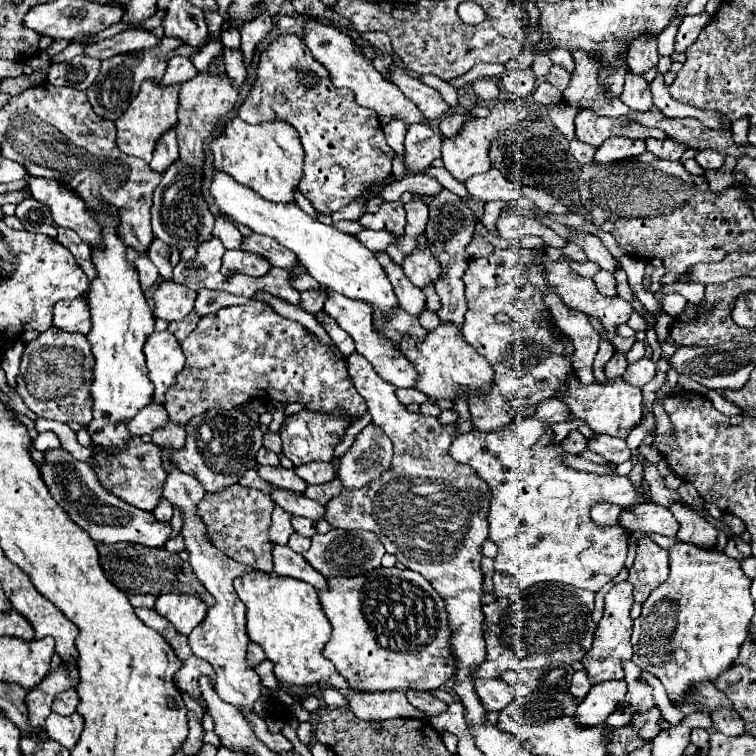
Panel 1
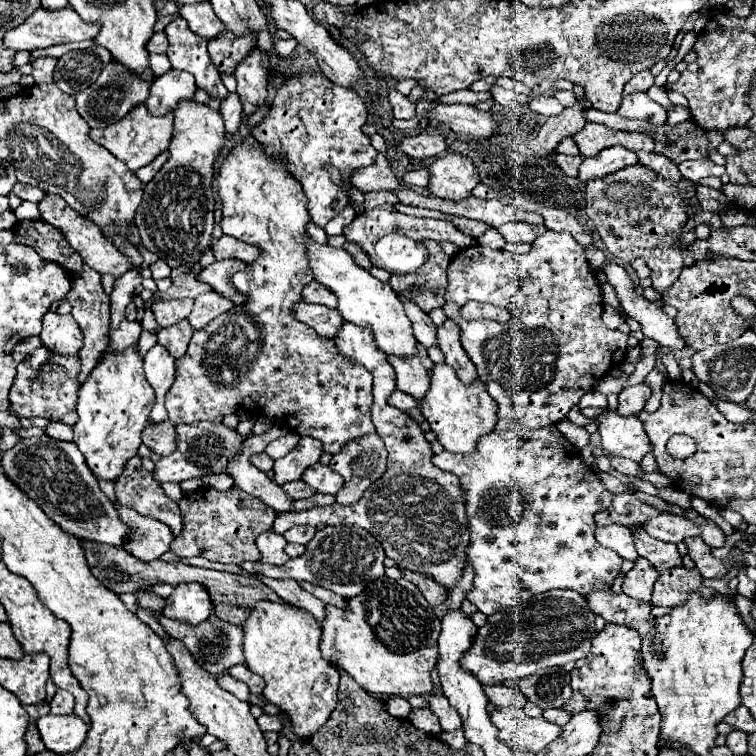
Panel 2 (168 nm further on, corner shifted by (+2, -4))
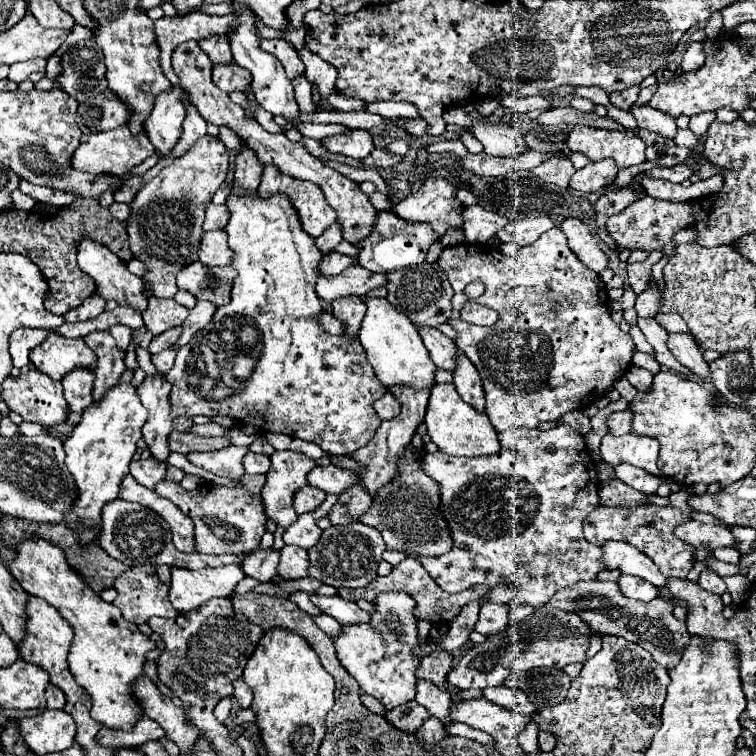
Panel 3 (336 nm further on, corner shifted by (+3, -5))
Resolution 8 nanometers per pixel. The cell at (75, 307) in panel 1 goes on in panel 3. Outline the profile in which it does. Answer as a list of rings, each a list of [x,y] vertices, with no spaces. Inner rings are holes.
[[[56,331],[30,351],[30,361],[42,373],[60,381],[70,369],[90,367],[94,369],[94,351],[84,343],[84,339],[68,339]]]

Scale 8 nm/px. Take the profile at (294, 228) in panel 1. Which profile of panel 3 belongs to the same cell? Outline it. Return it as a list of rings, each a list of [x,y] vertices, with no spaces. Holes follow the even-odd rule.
[[[362,297],[362,301],[368,307],[368,311],[360,329],[360,343],[380,383],[388,389],[392,385],[410,385],[416,389],[422,389],[424,385],[432,387],[436,383],[434,381],[436,365],[434,361],[430,361],[430,355],[426,353],[426,347],[420,339],[420,333],[416,331],[414,325],[410,325],[410,319],[398,309],[394,309],[394,305],[390,305],[388,299]]]

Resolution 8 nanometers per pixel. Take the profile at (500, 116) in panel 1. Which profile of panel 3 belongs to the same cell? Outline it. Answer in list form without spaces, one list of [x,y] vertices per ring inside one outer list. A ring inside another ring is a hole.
[[[428,177],[420,191],[402,199],[394,211],[406,221],[430,223],[438,237],[442,237],[448,227],[462,225],[464,205],[456,197],[458,189],[446,177]]]

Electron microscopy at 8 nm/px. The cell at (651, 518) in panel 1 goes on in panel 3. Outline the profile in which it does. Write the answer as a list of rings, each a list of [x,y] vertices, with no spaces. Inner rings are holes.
[[[686,521],[674,529],[674,535],[696,549],[718,549],[718,547],[730,547],[734,545],[732,533],[722,523],[698,523],[698,521]]]

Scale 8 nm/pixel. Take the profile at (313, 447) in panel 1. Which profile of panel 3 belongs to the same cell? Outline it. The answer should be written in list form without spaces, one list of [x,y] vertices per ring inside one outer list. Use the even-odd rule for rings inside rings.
[[[276,451],[270,459],[272,465],[262,489],[262,501],[268,517],[278,525],[288,527],[298,517],[292,507],[292,497],[298,489],[308,485],[306,475],[316,467],[316,461],[298,451]]]

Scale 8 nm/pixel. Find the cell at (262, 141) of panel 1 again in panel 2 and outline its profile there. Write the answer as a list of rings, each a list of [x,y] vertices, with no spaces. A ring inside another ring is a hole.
[[[247,136],[221,164],[221,170],[219,170],[219,196],[221,196],[221,202],[223,202],[223,220],[221,220],[221,228],[225,234],[229,236],[235,236],[247,244],[253,244],[261,250],[259,258],[253,260],[251,264],[247,264],[247,268],[243,272],[237,272],[233,276],[233,284],[245,294],[245,304],[217,316],[215,320],[211,320],[205,328],[201,330],[195,330],[193,332],[193,338],[189,342],[189,350],[185,356],[177,358],[175,362],[175,370],[177,370],[177,378],[171,386],[171,390],[167,392],[165,396],[165,408],[169,412],[169,420],[177,426],[177,424],[191,424],[191,422],[197,422],[197,420],[215,420],[217,416],[225,416],[225,414],[233,414],[233,412],[249,412],[251,416],[259,416],[259,418],[277,418],[277,422],[281,426],[287,426],[289,430],[297,432],[299,436],[311,436],[311,438],[317,438],[321,444],[323,444],[323,450],[325,452],[331,452],[331,454],[337,454],[347,442],[359,438],[359,436],[365,436],[365,434],[371,434],[375,432],[375,426],[371,422],[371,374],[367,374],[367,368],[363,368],[361,364],[355,364],[355,360],[347,360],[337,348],[335,348],[335,342],[333,340],[327,340],[327,338],[321,338],[315,330],[307,328],[307,324],[299,322],[293,314],[293,304],[301,302],[301,292],[303,288],[313,280],[313,272],[309,268],[309,256],[307,256],[307,248],[305,248],[305,238],[307,238],[307,230],[305,226],[309,224],[309,212],[305,208],[307,204],[307,198],[299,186],[299,182],[283,168],[283,160],[279,158],[269,158],[261,144]]]

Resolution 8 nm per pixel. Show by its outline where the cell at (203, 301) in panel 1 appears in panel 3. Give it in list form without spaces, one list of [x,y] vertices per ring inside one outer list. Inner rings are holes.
[[[198,301],[196,307],[190,309],[190,315],[188,315],[188,319],[182,325],[182,335],[180,335],[178,343],[176,343],[176,347],[186,345],[196,331],[200,331],[202,327],[206,327],[212,321],[214,313],[216,313],[214,303],[210,303],[210,301]]]

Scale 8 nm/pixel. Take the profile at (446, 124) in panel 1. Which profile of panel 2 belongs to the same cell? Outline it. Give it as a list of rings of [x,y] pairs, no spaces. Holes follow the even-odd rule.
[[[423,132],[415,138],[403,138],[399,148],[409,158],[429,158],[437,156],[445,150],[445,138],[433,132]]]

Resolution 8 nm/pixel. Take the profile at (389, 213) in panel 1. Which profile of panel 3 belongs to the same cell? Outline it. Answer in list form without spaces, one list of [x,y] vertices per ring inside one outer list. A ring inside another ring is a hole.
[[[380,211],[372,227],[372,233],[358,243],[358,263],[374,273],[390,273],[402,267],[420,265],[426,261],[426,253],[430,245],[436,241],[438,237],[430,225],[404,221],[394,211]]]

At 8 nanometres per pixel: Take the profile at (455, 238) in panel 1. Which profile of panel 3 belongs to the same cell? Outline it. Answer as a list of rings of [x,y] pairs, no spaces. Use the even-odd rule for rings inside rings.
[[[462,353],[456,359],[454,385],[456,385],[456,391],[460,393],[460,397],[466,403],[476,407],[478,411],[484,411],[484,391],[482,391],[480,375],[478,375],[476,367],[470,363],[470,359]]]

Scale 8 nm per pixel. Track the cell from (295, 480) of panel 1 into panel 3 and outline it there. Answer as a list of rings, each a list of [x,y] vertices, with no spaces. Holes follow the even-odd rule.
[[[306,485],[298,493],[294,493],[294,509],[296,509],[296,513],[308,513],[308,511],[316,509],[324,501],[324,497],[326,495],[320,489]]]

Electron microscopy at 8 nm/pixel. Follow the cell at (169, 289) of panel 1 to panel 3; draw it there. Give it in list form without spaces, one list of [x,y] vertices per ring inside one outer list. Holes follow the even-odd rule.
[[[148,299],[148,309],[144,311],[144,325],[152,335],[160,335],[172,327],[178,327],[186,321],[188,309],[174,299]]]

